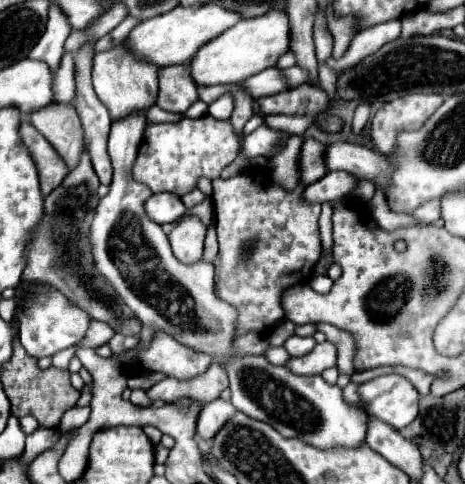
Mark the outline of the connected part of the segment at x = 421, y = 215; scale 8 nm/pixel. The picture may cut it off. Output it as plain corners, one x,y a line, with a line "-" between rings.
430,200
430,202
424,202
422,206
414,208
412,212
408,212
412,218
416,218
418,222
422,224
432,224
438,220
438,210
440,210
440,200

